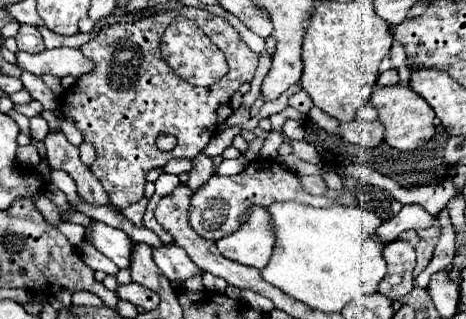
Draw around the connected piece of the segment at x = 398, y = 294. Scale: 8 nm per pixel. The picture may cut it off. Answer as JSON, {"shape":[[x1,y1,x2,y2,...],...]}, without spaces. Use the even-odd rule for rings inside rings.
{"shape":[[394,240,384,250,384,260,388,264,388,274,382,278,378,292,390,296,392,300,404,298,414,288,414,248,402,240]]}

